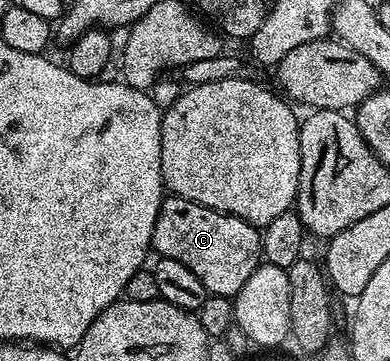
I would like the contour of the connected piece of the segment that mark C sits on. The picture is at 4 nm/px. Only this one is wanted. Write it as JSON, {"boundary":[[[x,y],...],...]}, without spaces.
{"boundary":[[[164,196],[163,205],[153,227],[152,250],[159,257],[185,263],[210,295],[235,298],[245,287],[249,275],[261,264],[261,233],[256,226],[245,223],[230,213],[219,213],[184,197]]]}

